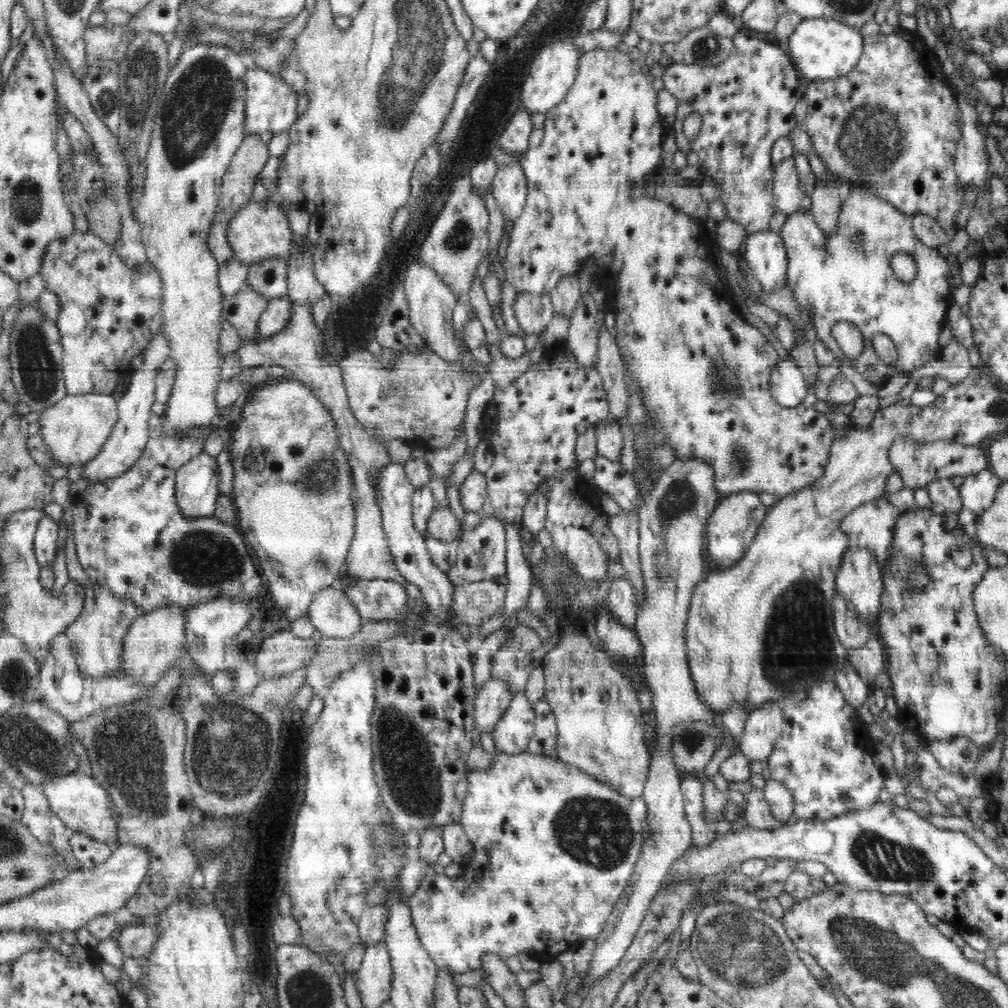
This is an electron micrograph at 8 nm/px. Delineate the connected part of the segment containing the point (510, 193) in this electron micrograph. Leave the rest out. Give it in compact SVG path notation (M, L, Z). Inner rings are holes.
M518 160L497 171L491 187L495 202L505 219L513 221L524 212L528 192L526 181Z

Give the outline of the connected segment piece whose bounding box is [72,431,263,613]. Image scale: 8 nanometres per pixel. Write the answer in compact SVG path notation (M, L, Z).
M196 431L189 435L151 435L133 467L107 481L88 483L82 502L73 508L74 544L84 571L94 585L104 586L122 600L130 600L142 613L175 605L192 608L224 595L234 601L242 598L258 601L256 598L262 590L262 574L252 563L237 526L220 521L215 514L186 517L176 503L176 471L204 451L204 442L204 435Z

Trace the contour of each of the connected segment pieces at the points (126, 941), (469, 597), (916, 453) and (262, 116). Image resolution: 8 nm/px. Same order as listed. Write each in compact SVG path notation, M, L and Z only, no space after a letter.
M126 925L116 934L123 954L139 960L149 955L158 937L157 928L144 925Z
M482 580L472 582L454 590L453 623L479 628L489 617L501 614L505 606L507 584Z
M905 438L896 439L888 457L894 465L894 472L901 476L903 486L912 490L916 487L925 487L933 480L972 476L989 468L988 456L979 446L950 441L914 442Z
M260 67L247 69L242 77L247 90L245 136L260 136L266 131L272 131L273 135L282 131L288 132L298 117L298 94L294 87L288 85L277 73L268 72Z

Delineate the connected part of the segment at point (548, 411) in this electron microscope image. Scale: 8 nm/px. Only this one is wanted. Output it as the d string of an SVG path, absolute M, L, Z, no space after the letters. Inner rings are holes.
M562 348L561 351L556 351L552 358L545 358L536 364L531 364L529 369L518 376L508 388L496 390L484 416L490 428L487 437L490 448L494 452L494 462L485 474L488 496L480 514L483 517L494 517L500 521L516 523L520 527L523 508L528 497L534 489L542 489L547 502L545 528L551 534L555 548L563 552L582 578L590 582L606 578L608 566L611 564L610 559L604 547L600 547L600 543L594 539L590 531L590 526L598 514L596 504L592 504L586 496L586 514L570 514L568 508L568 501L574 495L574 486L576 488L576 478L580 476L578 473L580 462L575 455L578 435L588 427L593 428L596 423L606 420L608 416L608 397L597 363L580 365L572 349Z

